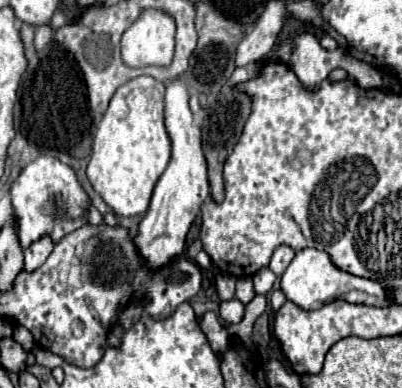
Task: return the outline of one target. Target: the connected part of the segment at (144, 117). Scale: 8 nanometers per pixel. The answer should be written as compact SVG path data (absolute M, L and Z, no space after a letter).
M137 77L121 85L105 111L87 165L87 177L103 201L121 217L143 215L153 187L171 159L171 141L163 123L165 85L153 77Z

